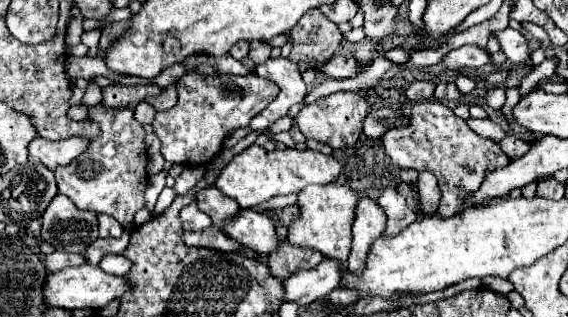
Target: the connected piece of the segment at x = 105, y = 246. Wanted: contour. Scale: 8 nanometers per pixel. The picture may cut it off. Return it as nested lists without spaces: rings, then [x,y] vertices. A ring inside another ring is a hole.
[[[124,233],[120,239],[112,239],[112,237],[110,237],[110,239],[96,239],[96,241],[86,249],[84,257],[86,257],[86,261],[88,261],[90,265],[98,265],[98,261],[100,261],[104,255],[108,255],[108,253],[124,253],[128,241],[130,241],[130,233]]]

